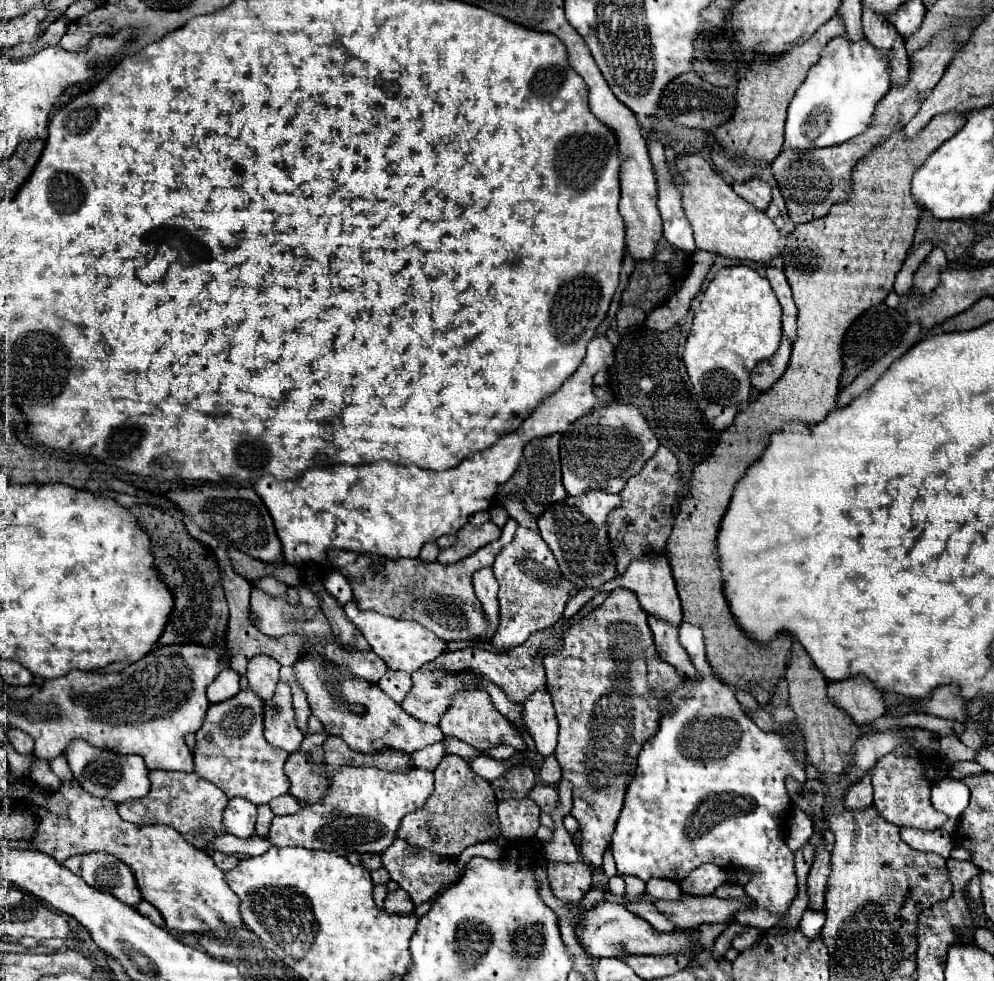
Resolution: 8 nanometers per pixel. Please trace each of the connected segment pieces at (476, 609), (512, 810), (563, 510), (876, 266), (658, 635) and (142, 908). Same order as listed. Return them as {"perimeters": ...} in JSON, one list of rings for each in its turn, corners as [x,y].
{"perimeters":[[[[509,519],[497,541],[481,547],[477,553],[451,565],[443,565],[437,561],[421,563],[421,559],[393,561],[385,559],[383,555],[365,555],[365,553],[331,549],[327,553],[327,565],[305,563],[299,565],[297,569],[301,571],[303,583],[309,583],[313,577],[323,579],[325,573],[329,571],[339,571],[341,575],[347,577],[353,589],[353,599],[359,609],[377,611],[381,615],[389,615],[395,619],[417,621],[445,641],[473,641],[487,633],[487,619],[483,615],[481,601],[475,597],[471,577],[475,571],[493,565],[495,555],[501,551],[501,547],[513,541],[517,527],[519,523],[515,519]]],[[[509,799],[499,801],[499,827],[505,839],[519,841],[535,837],[539,829],[541,809],[531,799]]],[[[589,491],[579,497],[567,497],[561,503],[549,507],[545,515],[541,515],[539,533],[551,547],[553,555],[557,557],[561,573],[575,585],[575,591],[589,585],[599,587],[617,575],[615,555],[607,539],[607,515],[619,505],[621,499],[617,495],[603,491]]],[[[943,113],[933,117],[913,139],[905,139],[901,131],[893,133],[855,167],[849,201],[835,203],[829,215],[795,225],[793,233],[787,235],[781,249],[781,263],[799,307],[797,339],[793,343],[787,371],[769,391],[761,393],[737,413],[733,429],[725,429],[709,459],[693,469],[689,493],[681,499],[681,511],[675,519],[667,551],[683,607],[683,621],[701,627],[707,659],[715,675],[737,691],[761,687],[763,691],[773,693],[777,683],[785,679],[791,639],[787,633],[781,633],[767,647],[761,647],[735,623],[723,595],[721,569],[715,557],[719,523],[727,511],[735,483],[763,453],[773,431],[783,429],[791,419],[819,423],[835,409],[843,369],[841,343],[845,331],[863,311],[887,299],[907,251],[913,245],[913,233],[923,211],[911,195],[913,173],[937,147],[941,147],[941,143],[951,139],[963,123],[965,117],[961,113]]],[[[649,615],[647,621],[649,621],[649,627],[655,635],[655,645],[657,645],[657,651],[661,655],[661,659],[671,663],[685,677],[695,679],[697,671],[691,665],[685,649],[679,643],[679,627],[673,627],[671,623],[665,623],[663,619],[655,619],[653,615]]],[[[141,901],[137,907],[135,907],[141,915],[145,915],[147,919],[151,919],[155,925],[159,925],[159,927],[163,927],[165,925],[165,921],[163,921],[163,917],[161,917],[161,913],[151,905],[151,903],[147,903],[147,901]]]]}

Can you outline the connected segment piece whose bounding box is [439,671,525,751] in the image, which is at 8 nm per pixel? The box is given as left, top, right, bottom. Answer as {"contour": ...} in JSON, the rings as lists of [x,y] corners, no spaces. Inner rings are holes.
{"contour":[[[463,671],[461,675],[463,675],[461,677],[463,691],[459,691],[457,697],[453,697],[449,711],[445,711],[445,715],[441,717],[441,721],[439,721],[441,731],[445,735],[453,735],[453,737],[473,745],[479,751],[491,749],[491,747],[497,747],[497,745],[511,745],[515,749],[525,749],[525,743],[519,737],[517,729],[493,707],[493,701],[489,699],[487,691],[481,691],[481,687],[477,687],[477,679],[473,679],[473,673]]]}

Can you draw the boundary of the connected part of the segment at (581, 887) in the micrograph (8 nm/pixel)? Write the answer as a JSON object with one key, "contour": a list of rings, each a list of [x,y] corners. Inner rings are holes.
{"contour":[[[583,861],[577,863],[547,863],[551,891],[565,903],[579,903],[591,889],[591,867]]]}

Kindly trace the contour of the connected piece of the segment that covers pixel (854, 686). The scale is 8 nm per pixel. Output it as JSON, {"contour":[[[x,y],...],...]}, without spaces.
{"contour":[[[863,675],[829,683],[829,699],[841,707],[857,727],[871,725],[875,719],[885,715],[885,703],[879,689],[875,689]]]}

